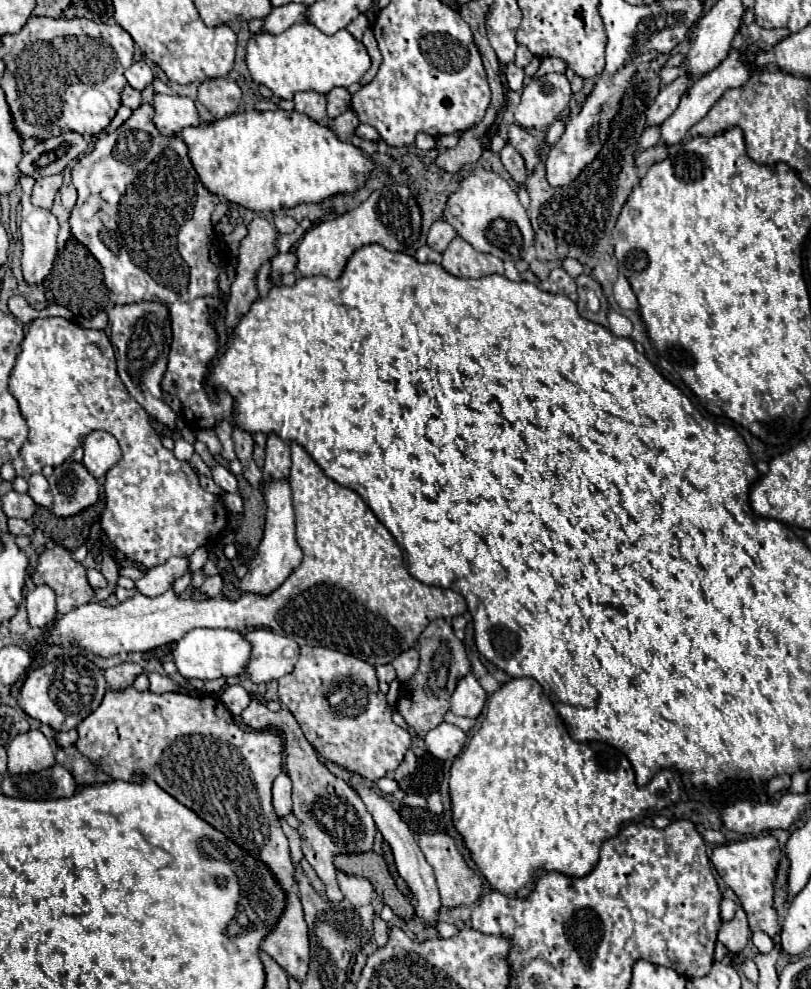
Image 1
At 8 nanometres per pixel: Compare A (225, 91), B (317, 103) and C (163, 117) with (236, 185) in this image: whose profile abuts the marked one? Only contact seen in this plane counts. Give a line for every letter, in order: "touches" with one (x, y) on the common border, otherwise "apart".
A: touches (228, 115)
B: touches (309, 117)
C: touches (189, 126)

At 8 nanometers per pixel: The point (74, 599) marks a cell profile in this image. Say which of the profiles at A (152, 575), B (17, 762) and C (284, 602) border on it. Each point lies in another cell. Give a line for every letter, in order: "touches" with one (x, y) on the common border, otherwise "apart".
A: apart
B: apart
C: touches (77, 607)

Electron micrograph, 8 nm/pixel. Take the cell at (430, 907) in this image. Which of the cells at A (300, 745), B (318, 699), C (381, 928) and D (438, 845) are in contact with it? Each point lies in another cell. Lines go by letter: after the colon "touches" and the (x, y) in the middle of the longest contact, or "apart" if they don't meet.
A: touches (363, 802)
B: touches (359, 774)
C: apart
D: touches (431, 868)

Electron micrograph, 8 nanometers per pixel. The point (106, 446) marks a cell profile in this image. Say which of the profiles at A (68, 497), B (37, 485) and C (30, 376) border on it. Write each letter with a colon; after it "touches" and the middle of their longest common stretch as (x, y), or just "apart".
A: touches (88, 470)
B: apart
C: touches (116, 441)

